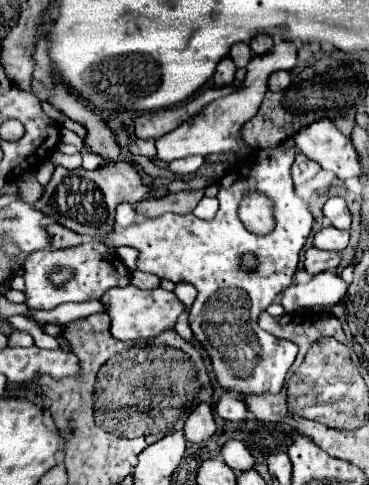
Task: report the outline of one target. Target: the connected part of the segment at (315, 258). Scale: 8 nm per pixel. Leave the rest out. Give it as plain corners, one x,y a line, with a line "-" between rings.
314,246
304,256
304,268
310,276
316,276
316,274
326,272
326,270
334,270
338,264
340,264
340,254
318,250

